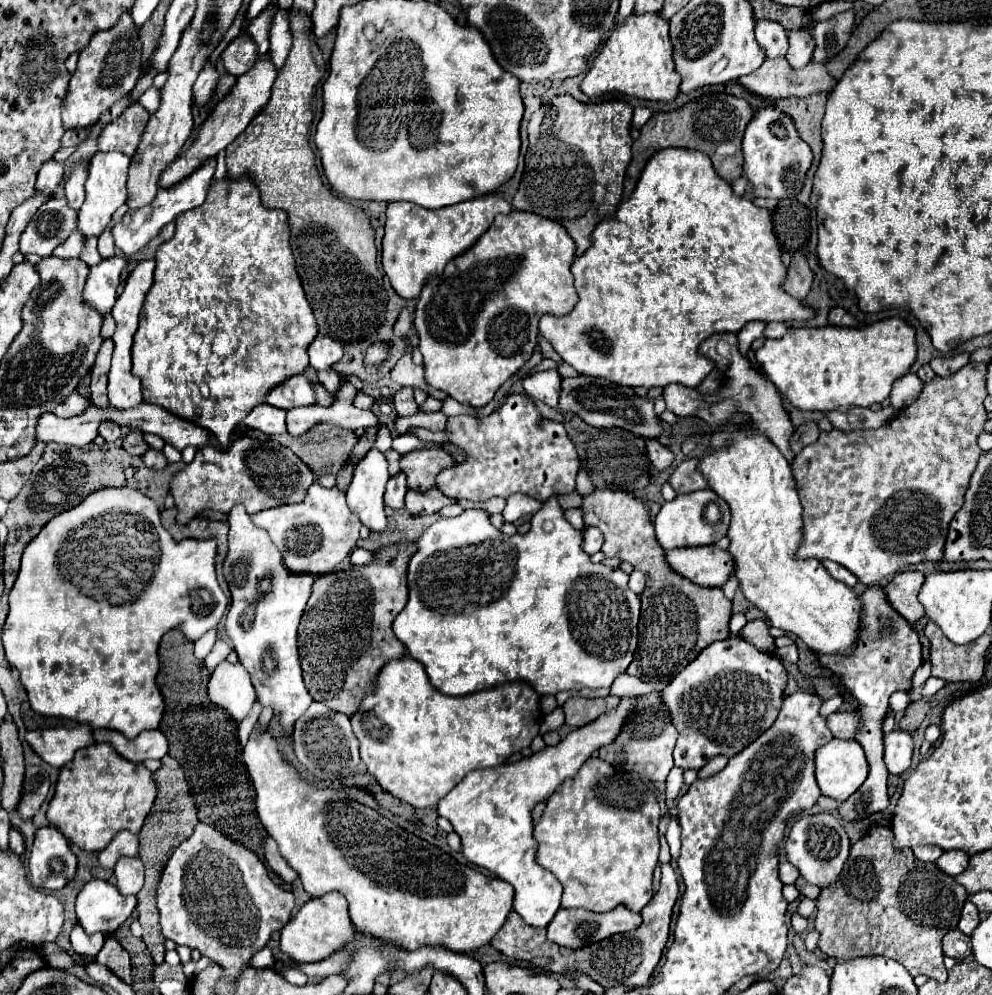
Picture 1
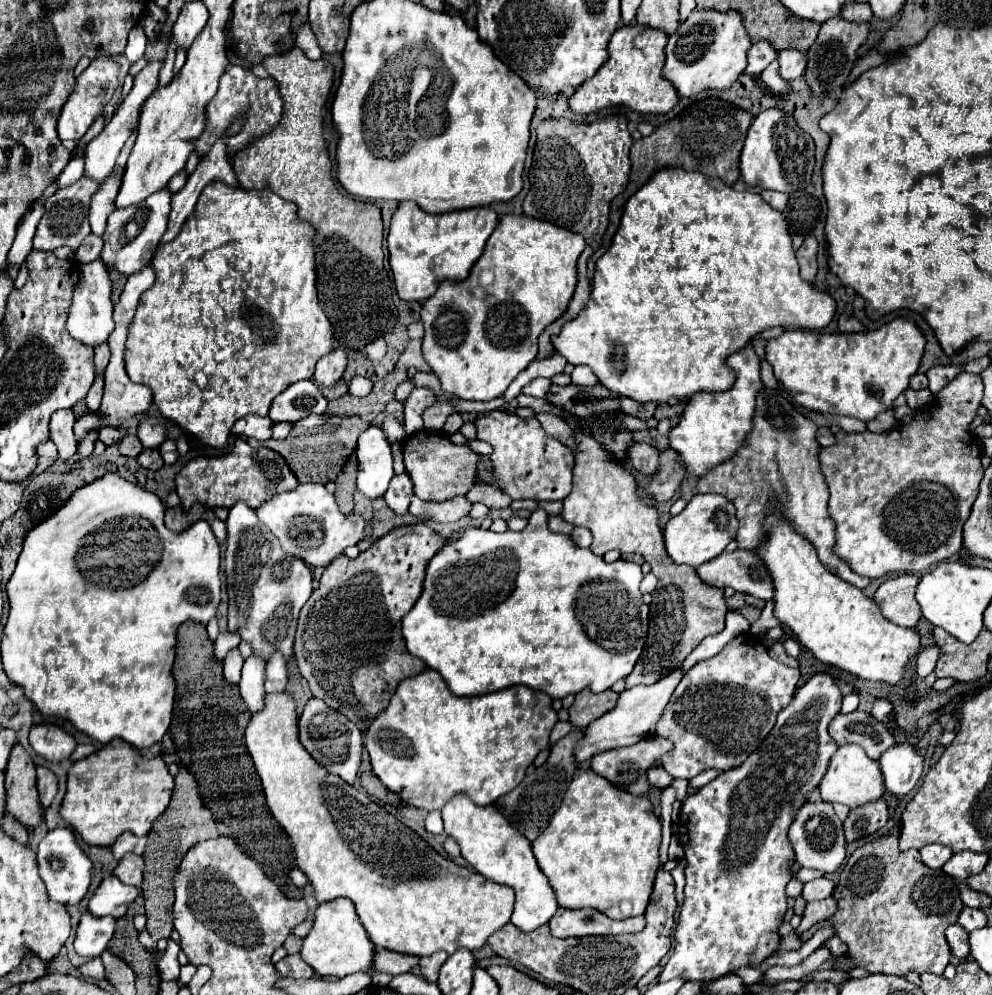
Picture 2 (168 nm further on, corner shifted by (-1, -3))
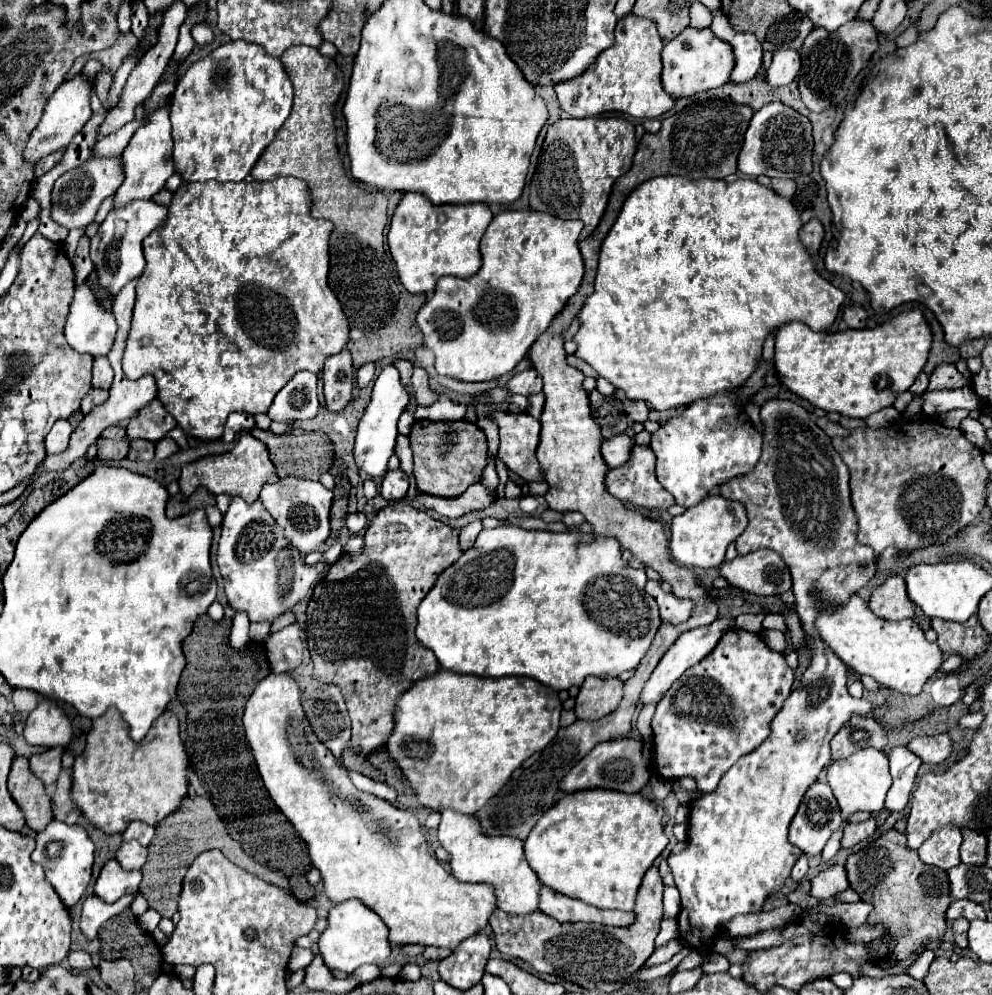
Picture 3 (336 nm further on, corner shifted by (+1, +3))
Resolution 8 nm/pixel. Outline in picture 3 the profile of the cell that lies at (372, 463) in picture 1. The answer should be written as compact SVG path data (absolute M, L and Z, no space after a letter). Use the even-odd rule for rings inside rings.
M395 365L385 367L373 385L371 403L365 409L355 437L355 463L361 473L369 477L383 477L387 473L387 461L393 455L395 437L397 437L397 419L405 411L405 405L409 403L409 391L399 381L399 371Z

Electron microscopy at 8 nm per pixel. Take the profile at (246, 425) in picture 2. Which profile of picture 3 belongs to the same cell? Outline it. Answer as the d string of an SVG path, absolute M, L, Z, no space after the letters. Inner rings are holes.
M235 413L235 415L229 415L227 423L225 423L225 431L223 431L223 441L233 441L235 435L245 429L253 429L255 427L255 419L251 415L243 415L243 413Z

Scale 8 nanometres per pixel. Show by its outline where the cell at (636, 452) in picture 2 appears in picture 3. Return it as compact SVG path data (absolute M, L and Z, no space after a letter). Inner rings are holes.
M623 433L623 435L615 435L615 437L611 437L609 441L603 441L601 453L603 453L605 463L607 463L611 469L623 467L623 465L631 459L633 445L635 445L635 441L633 441L631 437L627 437L625 433Z

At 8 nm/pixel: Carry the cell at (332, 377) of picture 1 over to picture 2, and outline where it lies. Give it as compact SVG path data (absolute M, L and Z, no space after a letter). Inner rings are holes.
M213 181L203 189L203 193L195 205L195 213L185 221L181 233L173 241L157 247L157 251L151 259L151 267L153 267L157 279L155 279L153 287L141 295L135 317L129 323L129 335L127 335L127 347L125 347L125 371L133 383L143 383L153 389L155 407L159 409L159 413L165 419L175 423L181 431L195 435L201 443L205 443L209 447L225 449L227 441L229 441L231 427L237 419L241 419L249 413L265 417L271 407L271 401L281 391L285 391L295 381L311 379L315 373L317 361L325 353L333 351L333 325L317 301L313 237L315 237L315 229L313 229L313 225L309 225L297 217L297 205L281 199L269 187L259 191L259 189L229 187L221 181Z

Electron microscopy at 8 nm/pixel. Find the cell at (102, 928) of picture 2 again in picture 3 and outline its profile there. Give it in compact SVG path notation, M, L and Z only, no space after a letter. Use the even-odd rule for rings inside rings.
M95 895L87 897L87 899L83 901L81 923L79 923L81 933L85 935L85 939L93 941L93 939L97 937L97 933L99 933L99 927L101 927L105 921L109 921L111 917L117 917L131 901L133 901L131 895L127 895L127 897L123 897L123 899L115 901L115 903L103 903L103 901L99 901Z

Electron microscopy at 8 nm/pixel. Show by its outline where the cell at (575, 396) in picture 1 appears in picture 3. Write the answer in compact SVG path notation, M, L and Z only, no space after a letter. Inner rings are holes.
M543 393L529 395L529 409L527 409L527 413L533 415L535 419L539 419L541 411L543 411L543 405L545 405L545 395Z

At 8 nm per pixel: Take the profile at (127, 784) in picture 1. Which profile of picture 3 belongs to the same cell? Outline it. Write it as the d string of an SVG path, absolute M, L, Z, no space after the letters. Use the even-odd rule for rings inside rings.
M107 711L103 719L95 719L93 727L87 735L87 747L81 755L75 757L73 763L73 789L71 799L77 805L77 809L103 833L113 835L127 829L131 821L143 821L147 825L157 825L163 817L167 817L171 811L175 811L187 795L187 753L183 749L183 743L179 739L179 721L173 713L163 713L151 727L151 731L145 735L143 741L135 743L127 735L127 725L123 719L119 719L117 711Z

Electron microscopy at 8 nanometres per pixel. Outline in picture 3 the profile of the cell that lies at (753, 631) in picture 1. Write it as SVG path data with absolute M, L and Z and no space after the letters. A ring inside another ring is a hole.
M767 615L765 621L763 621L763 627L765 629L779 629L779 631L787 631L787 625L785 625L785 617L783 615Z

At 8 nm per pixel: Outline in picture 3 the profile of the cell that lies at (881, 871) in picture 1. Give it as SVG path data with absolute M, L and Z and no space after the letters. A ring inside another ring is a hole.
M895 829L883 833L865 849L849 855L845 869L851 889L857 891L861 901L873 905L867 917L867 925L883 925L885 935L897 941L893 949L895 959L909 959L917 953L915 949L919 945L943 941L947 929L945 913L953 903L947 871L923 865L917 857L917 851L911 851L907 847L903 833Z

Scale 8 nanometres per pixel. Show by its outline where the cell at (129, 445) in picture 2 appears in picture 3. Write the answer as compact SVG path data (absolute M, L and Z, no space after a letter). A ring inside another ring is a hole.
M129 437L119 439L119 441L99 439L97 445L99 445L99 451L97 451L99 459L117 459L117 461L121 461L129 453Z

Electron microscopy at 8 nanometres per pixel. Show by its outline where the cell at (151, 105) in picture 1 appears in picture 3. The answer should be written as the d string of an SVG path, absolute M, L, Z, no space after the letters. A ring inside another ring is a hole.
M171 99L165 107L159 107L157 111L151 111L145 123L135 131L129 145L123 151L123 169L125 179L121 187L115 193L115 207L121 207L133 199L151 199L155 193L159 193L165 187L165 181L175 173L173 163L173 139L171 139L171 127L167 127L167 115L169 115Z

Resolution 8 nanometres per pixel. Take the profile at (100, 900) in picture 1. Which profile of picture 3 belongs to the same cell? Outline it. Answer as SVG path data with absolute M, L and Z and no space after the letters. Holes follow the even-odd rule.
M115 859L107 861L95 883L95 895L105 903L115 903L123 895L139 891L141 871L123 871Z

